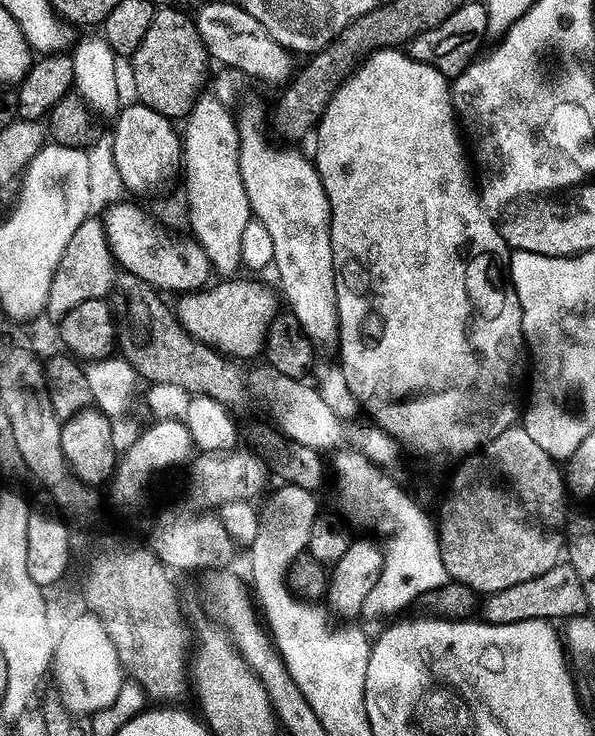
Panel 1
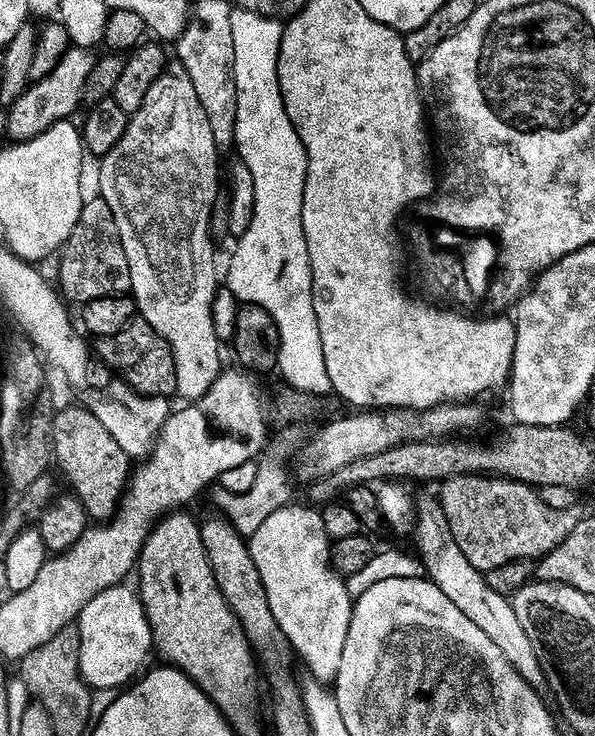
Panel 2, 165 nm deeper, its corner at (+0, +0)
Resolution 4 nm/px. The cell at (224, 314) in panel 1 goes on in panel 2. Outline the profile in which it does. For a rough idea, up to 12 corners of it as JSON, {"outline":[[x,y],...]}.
{"outline":[[133,318],[97,339],[109,364],[143,396],[175,393],[176,367],[150,322]]}

